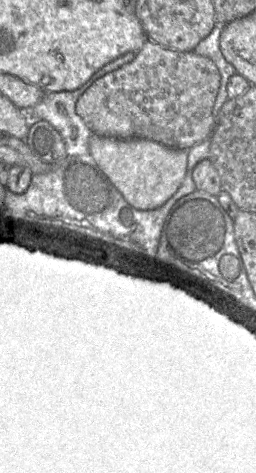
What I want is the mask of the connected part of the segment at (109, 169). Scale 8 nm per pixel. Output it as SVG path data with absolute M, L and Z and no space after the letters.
M92 133L89 154L132 207L152 210L163 205L182 184L188 150L167 147L145 138L119 139Z

